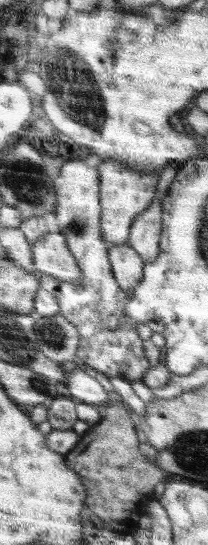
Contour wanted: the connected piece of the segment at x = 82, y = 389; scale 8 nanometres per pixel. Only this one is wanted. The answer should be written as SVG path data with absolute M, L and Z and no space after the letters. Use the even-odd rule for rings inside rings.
M74 369L68 373L68 377L65 379L68 385L63 385L63 387L68 387L68 395L70 395L76 401L84 402L87 404L96 403L97 406L103 407L108 403L108 392L104 390L104 387L96 379L92 378L88 373L80 370Z

